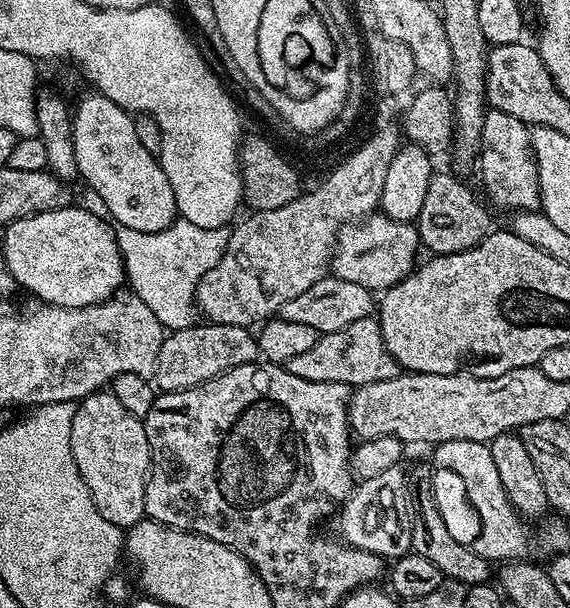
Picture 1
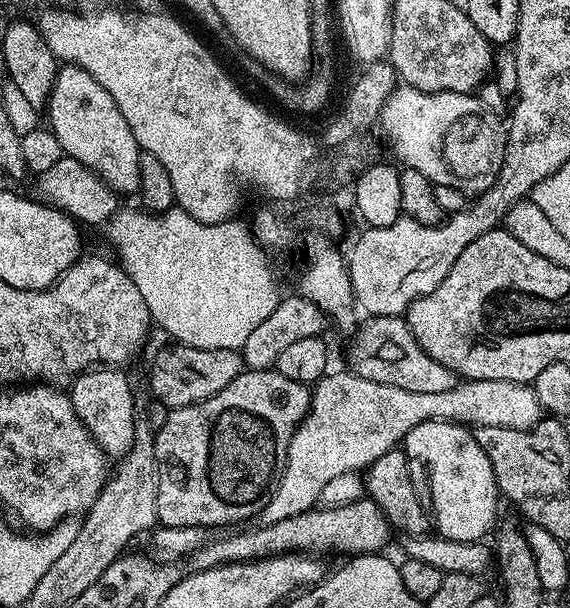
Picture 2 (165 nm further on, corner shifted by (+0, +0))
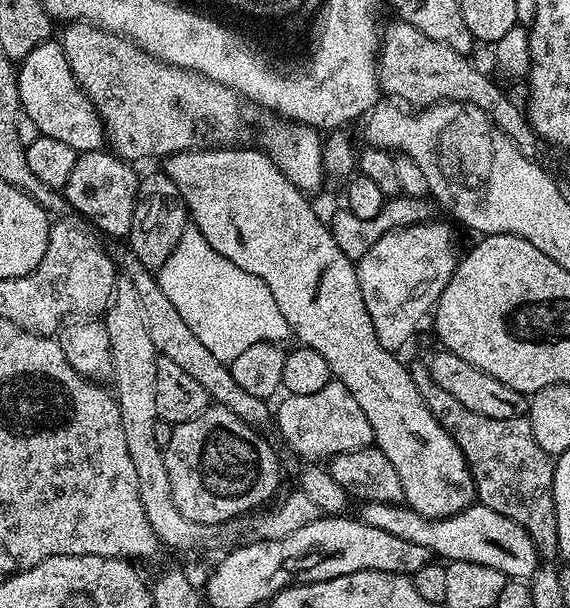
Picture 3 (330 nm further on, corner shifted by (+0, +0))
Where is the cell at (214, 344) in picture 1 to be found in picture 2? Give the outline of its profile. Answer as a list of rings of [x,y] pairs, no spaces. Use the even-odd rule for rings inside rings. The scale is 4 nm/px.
[[[169,343],[169,348],[164,348],[152,360],[152,369],[148,372],[148,384],[152,387],[152,396],[158,402],[162,402],[169,410],[190,406],[218,394],[218,390],[226,390],[234,378],[238,378],[240,372],[245,371],[244,357],[235,348],[230,350],[204,350],[195,348],[189,344]]]

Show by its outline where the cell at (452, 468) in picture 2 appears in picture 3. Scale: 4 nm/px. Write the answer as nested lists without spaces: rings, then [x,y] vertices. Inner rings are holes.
[[[204,146],[199,150],[176,152],[163,161],[162,170],[172,179],[174,186],[178,186],[184,206],[188,209],[191,223],[206,238],[206,242],[210,242],[210,246],[214,250],[218,250],[218,254],[222,254],[222,258],[234,262],[234,266],[238,266],[238,270],[246,270],[246,274],[254,274],[258,278],[262,278],[262,282],[266,282],[266,286],[270,286],[270,294],[274,294],[274,302],[278,302],[278,310],[282,310],[282,318],[286,318],[289,333],[293,337],[297,336],[300,339],[297,341],[303,347],[318,350],[318,354],[322,354],[322,358],[326,358],[326,362],[330,362],[333,381],[346,386],[346,390],[350,390],[350,394],[354,394],[358,406],[362,406],[362,414],[366,414],[366,418],[370,421],[375,447],[380,448],[382,454],[386,454],[386,458],[390,458],[390,462],[394,462],[394,470],[398,470],[398,479],[402,481],[404,503],[418,514],[422,514],[427,520],[453,516],[462,509],[470,507],[476,500],[476,487],[472,481],[466,458],[462,454],[462,450],[458,450],[454,438],[450,438],[450,434],[446,434],[446,430],[440,425],[438,418],[434,418],[434,414],[430,414],[422,394],[418,394],[418,386],[414,386],[414,378],[409,365],[407,363],[404,365],[396,352],[386,350],[382,346],[382,342],[378,342],[378,334],[374,334],[374,322],[370,322],[370,314],[366,314],[366,302],[362,302],[362,290],[358,286],[356,264],[350,258],[346,258],[346,254],[342,254],[342,250],[338,250],[338,242],[334,242],[331,227],[325,221],[324,224],[320,221],[319,214],[312,209],[312,204],[308,201],[311,199],[296,188],[294,182],[290,182],[290,178],[286,178],[286,174],[282,174],[282,170],[278,170],[278,166],[267,152],[259,147],[256,147],[257,149],[232,147],[236,146]]]

